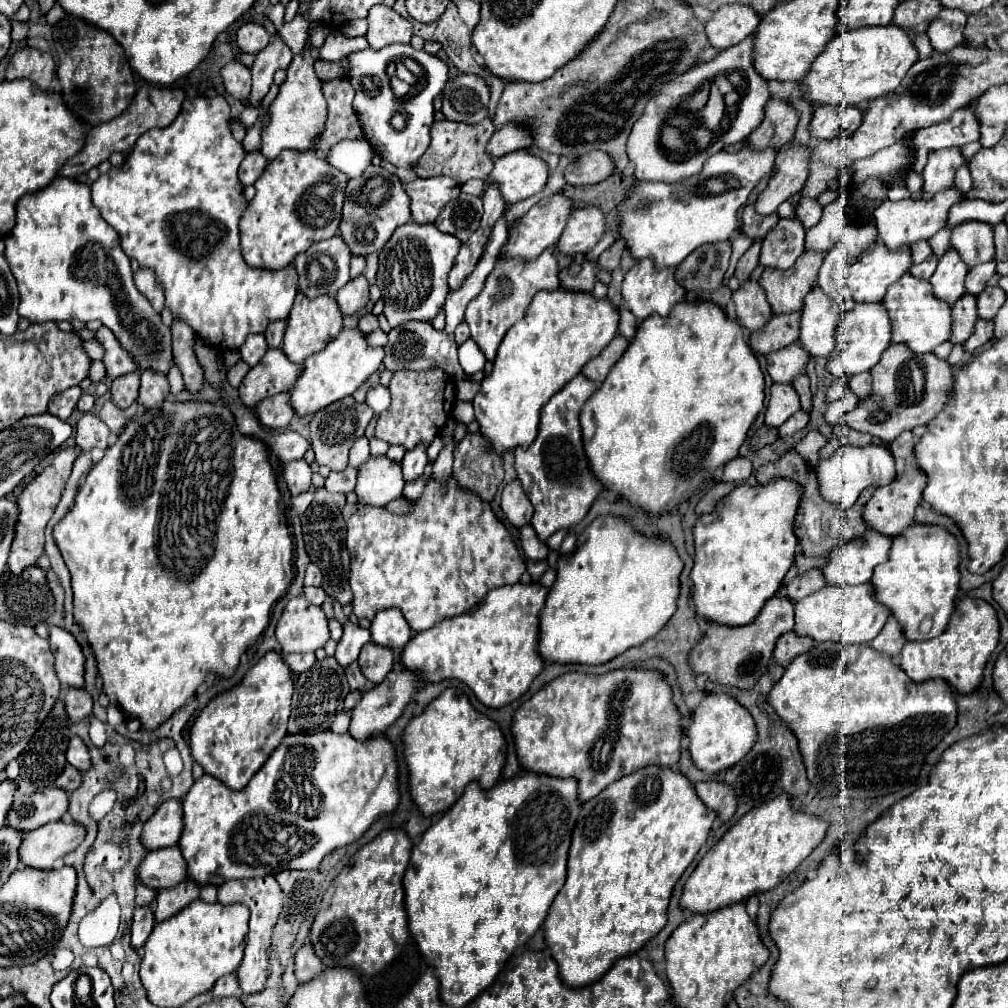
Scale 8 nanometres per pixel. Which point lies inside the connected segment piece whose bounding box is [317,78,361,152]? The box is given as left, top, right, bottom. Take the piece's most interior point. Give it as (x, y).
(342, 123)

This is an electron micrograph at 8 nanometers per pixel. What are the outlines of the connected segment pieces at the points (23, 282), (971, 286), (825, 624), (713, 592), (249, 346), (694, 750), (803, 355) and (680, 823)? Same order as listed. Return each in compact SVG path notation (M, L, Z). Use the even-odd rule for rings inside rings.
M57 176L43 190L19 198L17 224L5 238L5 258L19 286L21 318L27 318L29 322L61 322L71 318L77 318L81 322L99 320L115 334L119 344L129 352L129 356L139 366L139 372L153 370L161 376L167 376L169 368L175 364L171 350L171 328L161 322L161 314L155 312L151 302L135 288L129 258L119 248L119 234L99 216L99 210L91 202L91 188L87 184ZM141 310L147 332L137 336L129 328L141 324Z
M987 262L987 264L979 264L979 266L973 266L965 278L965 292L967 294L973 294L977 296L985 284L989 282L989 278L993 278L995 274L995 262Z
M861 584L855 588L831 588L823 586L819 592L795 602L795 626L797 636L809 636L815 642L841 642L841 644L867 644L871 642L887 622L887 610L871 598L871 586Z
M773 480L773 484L755 488L735 486L715 506L715 512L699 516L693 526L695 566L691 570L697 616L723 626L745 626L755 620L793 566L797 544L791 524L797 504L795 484Z
M259 334L259 336L249 336L241 348L241 358L245 364L249 366L255 366L263 354L267 352L267 342L265 342L265 336Z
M707 694L693 710L691 724L685 732L689 736L689 756L693 766L707 774L719 774L735 766L755 744L755 722L751 714L727 694Z
M795 342L787 348L781 348L779 352L767 354L767 372L773 378L773 382L787 384L793 382L793 378L805 370L807 362L807 352L803 352L801 344Z
M645 766L645 768L641 768L633 774L627 774L619 780L615 780L603 792L599 792L591 802L585 802L581 806L581 812L579 812L579 818L575 822L573 836L571 836L571 848L569 848L569 858L567 858L567 882L561 888L561 892L555 896L555 900L549 908L549 914L543 922L545 944L551 950L551 956L557 960L559 976L561 976L563 984L567 984L571 988L583 988L587 984L593 984L595 980L599 980L599 976L603 976L603 972L607 972L607 968L611 968L611 964L615 964L615 960L619 960L623 956L629 956L629 954L635 954L647 940L651 940L665 926L665 922L667 922L667 904L669 904L669 898L671 898L671 890L677 884L677 880L681 878L681 874L685 872L685 868L693 862L693 858L697 856L701 846L705 844L713 820L715 820L715 812L711 812L711 808L707 808L695 796L693 784L679 770L659 768L659 766Z

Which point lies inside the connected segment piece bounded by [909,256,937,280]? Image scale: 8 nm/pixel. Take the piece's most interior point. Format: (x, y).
(925, 270)

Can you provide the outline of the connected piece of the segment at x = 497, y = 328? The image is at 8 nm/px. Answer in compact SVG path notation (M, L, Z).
M545 250L537 260L533 262L523 262L523 260L515 260L515 258L501 258L495 262L493 272L489 274L483 290L479 292L477 298L473 298L467 306L465 312L465 322L471 328L471 338L477 342L477 346L481 348L481 352L485 354L487 360L495 360L497 356L497 348L505 336L505 332L525 316L527 306L531 304L533 296L541 290L553 292L557 290L559 278L557 278L559 270L557 270L557 260L553 250Z

